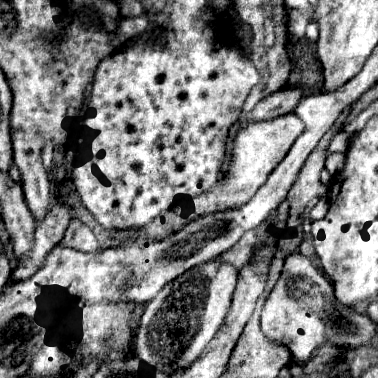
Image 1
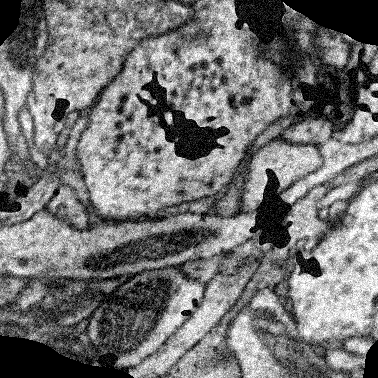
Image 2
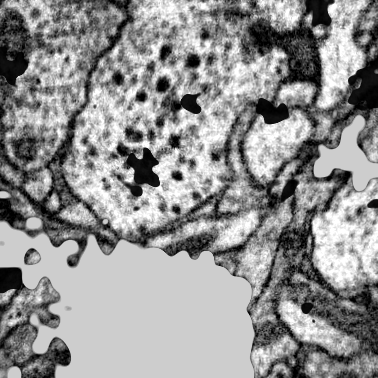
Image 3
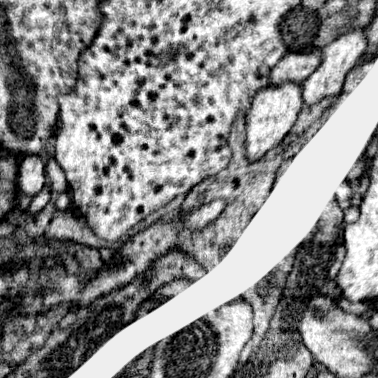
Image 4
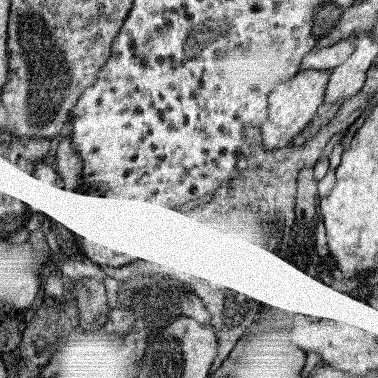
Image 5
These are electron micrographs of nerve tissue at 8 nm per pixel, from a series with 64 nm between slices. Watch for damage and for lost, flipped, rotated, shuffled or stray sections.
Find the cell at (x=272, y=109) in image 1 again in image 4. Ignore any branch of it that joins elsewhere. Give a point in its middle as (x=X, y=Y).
(x=294, y=68)

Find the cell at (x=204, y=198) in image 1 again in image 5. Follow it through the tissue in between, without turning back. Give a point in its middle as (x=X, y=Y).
(x=294, y=103)

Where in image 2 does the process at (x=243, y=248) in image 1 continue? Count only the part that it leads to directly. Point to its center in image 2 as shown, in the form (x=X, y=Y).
(x=204, y=270)

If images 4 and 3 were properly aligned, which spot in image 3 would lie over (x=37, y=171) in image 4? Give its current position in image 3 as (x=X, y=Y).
(x=43, y=185)

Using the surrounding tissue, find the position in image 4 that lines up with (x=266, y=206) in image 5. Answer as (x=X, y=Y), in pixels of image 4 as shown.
(x=231, y=208)

